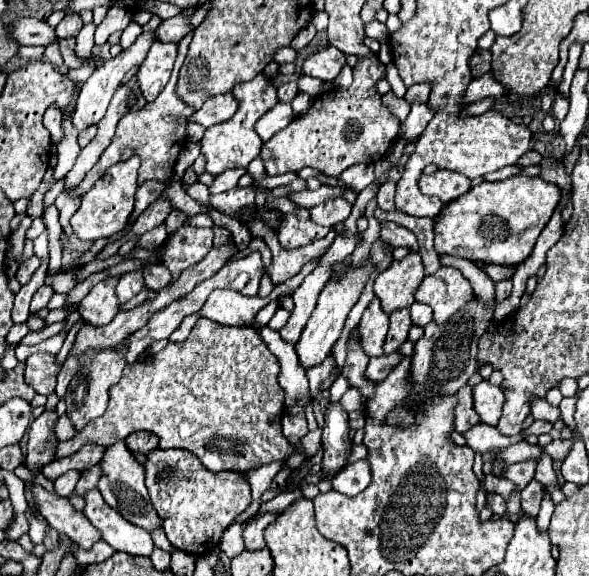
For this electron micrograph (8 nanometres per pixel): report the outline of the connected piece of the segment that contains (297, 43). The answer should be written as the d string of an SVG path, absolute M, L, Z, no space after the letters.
M309 23L305 29L301 29L301 33L291 41L291 47L295 49L295 51L299 51L299 49L303 49L303 47L307 47L307 43L315 37L315 33L317 33L317 29L315 29L315 25L313 23Z

